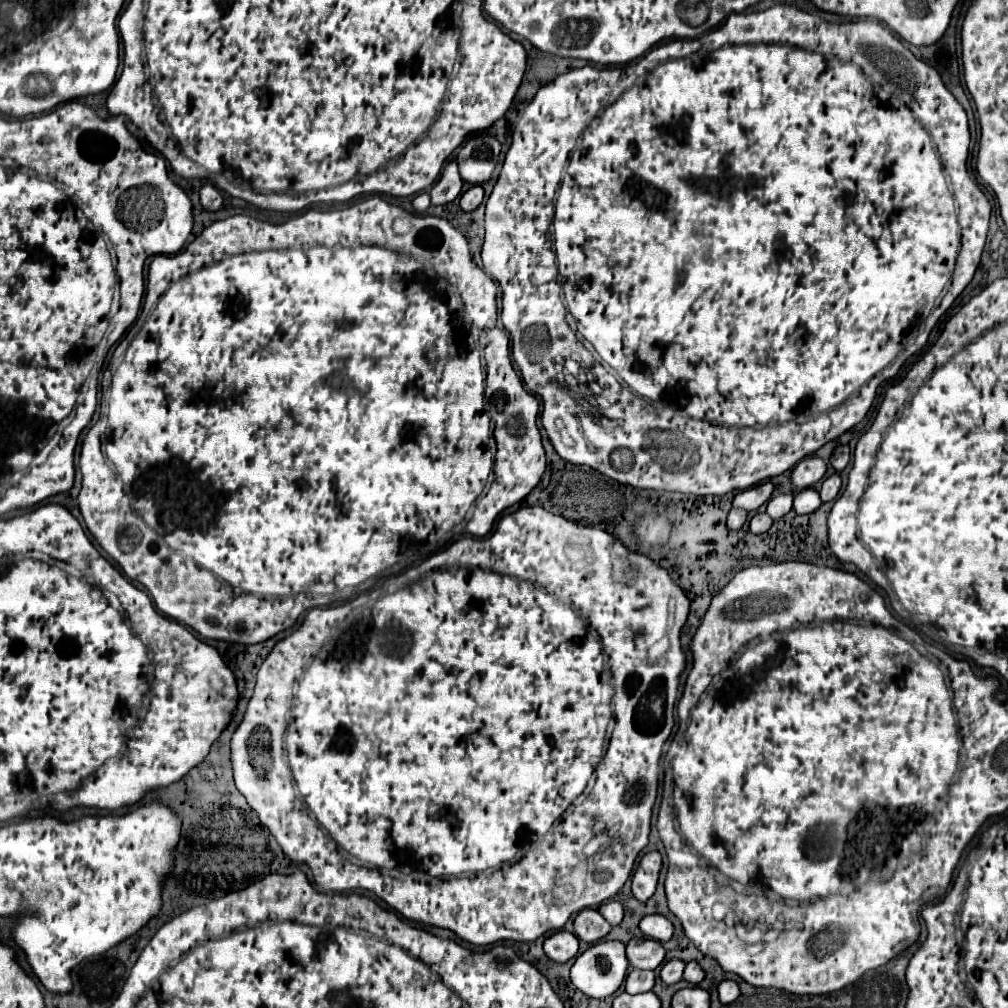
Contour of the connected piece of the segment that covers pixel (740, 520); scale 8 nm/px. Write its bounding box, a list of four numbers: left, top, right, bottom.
[728,508,748,530]

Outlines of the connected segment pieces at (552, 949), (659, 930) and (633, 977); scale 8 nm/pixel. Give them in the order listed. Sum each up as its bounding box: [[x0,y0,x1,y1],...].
[[544,932,578,962],[640,914,674,942],[626,970,656,994]]

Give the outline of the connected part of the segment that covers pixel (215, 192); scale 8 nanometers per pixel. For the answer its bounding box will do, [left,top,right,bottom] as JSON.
[200,182,222,210]

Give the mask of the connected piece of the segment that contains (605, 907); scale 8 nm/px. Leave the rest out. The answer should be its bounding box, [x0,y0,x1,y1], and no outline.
[598,900,624,926]

